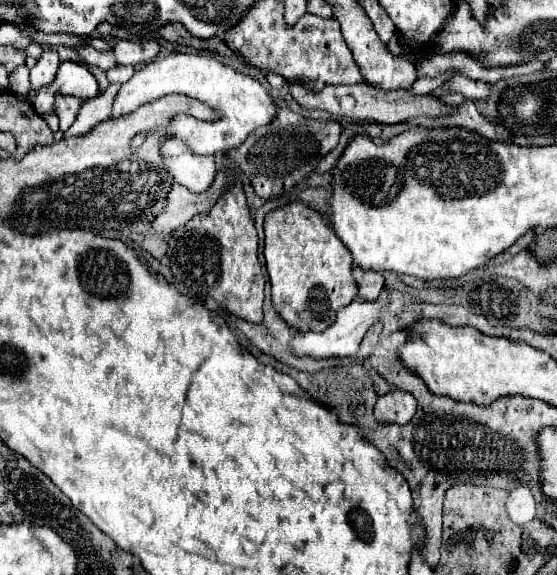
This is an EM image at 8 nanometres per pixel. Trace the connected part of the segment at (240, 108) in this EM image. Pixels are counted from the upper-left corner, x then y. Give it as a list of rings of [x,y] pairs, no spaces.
[[[170,54],[166,58],[158,58],[140,70],[134,72],[134,76],[120,86],[120,92],[116,94],[116,100],[112,104],[110,120],[116,120],[120,116],[126,116],[128,112],[134,112],[136,108],[144,106],[146,102],[152,102],[156,98],[162,98],[166,94],[184,94],[190,98],[196,98],[210,108],[214,108],[220,118],[214,122],[202,122],[192,116],[176,116],[166,126],[166,138],[182,140],[190,152],[196,154],[218,154],[228,152],[232,148],[238,148],[244,144],[244,140],[258,128],[272,124],[272,120],[278,114],[278,106],[274,98],[268,94],[268,90],[252,76],[240,74],[234,68],[218,62],[216,58],[206,58],[198,54]]]

